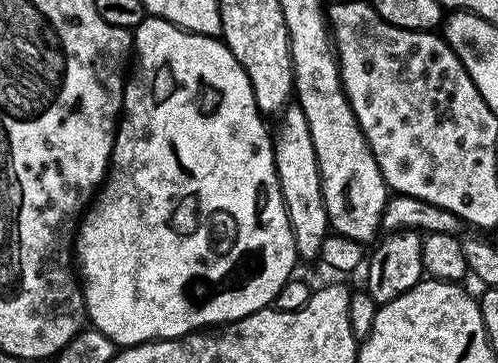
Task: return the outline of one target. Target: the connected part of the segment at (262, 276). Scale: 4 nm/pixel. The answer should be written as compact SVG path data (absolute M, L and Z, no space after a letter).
M151 16L145 17L136 27L134 65L124 84L124 109L118 119L112 160L98 193L78 223L78 233L74 239L74 258L82 279L87 321L95 329L106 332L117 347L137 346L143 342L156 342L160 338L180 338L193 330L216 328L225 322L236 322L259 310L267 310L275 303L282 284L293 277L295 270L292 269L298 263L294 232L276 175L276 157L272 151L274 138L270 130L264 127L264 122L265 115L256 106L252 85L242 64L219 37L195 34L164 18Z

